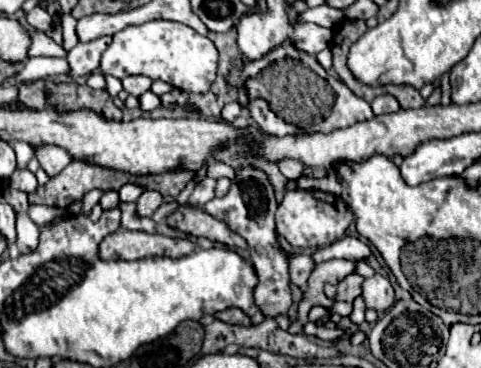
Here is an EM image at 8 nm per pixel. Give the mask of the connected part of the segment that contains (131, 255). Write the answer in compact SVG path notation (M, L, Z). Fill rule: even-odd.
M116 229L110 233L98 247L98 255L104 261L136 261L146 257L186 257L194 251L194 243L186 239L172 239L162 235L150 235L150 233L138 233L138 231L126 231Z

